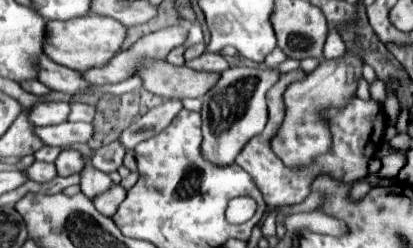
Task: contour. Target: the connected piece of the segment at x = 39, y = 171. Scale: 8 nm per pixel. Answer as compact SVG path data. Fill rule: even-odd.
M34 162L24 170L24 176L34 182L50 182L56 176L56 166L48 162Z

